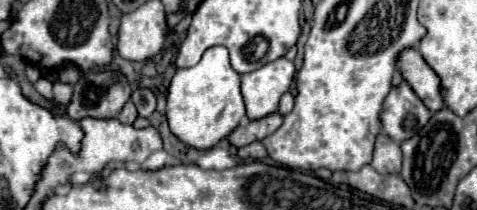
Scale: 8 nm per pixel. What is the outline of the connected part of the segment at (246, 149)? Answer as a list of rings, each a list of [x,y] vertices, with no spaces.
[[[252,142],[248,146],[242,146],[238,150],[238,156],[242,160],[264,160],[268,156],[268,152],[266,152],[266,148],[264,148],[262,142]]]

